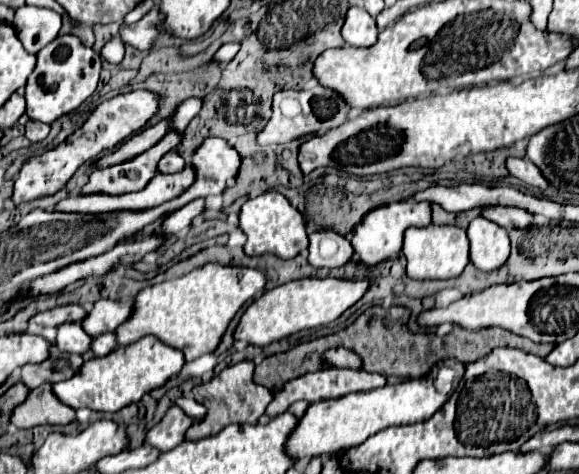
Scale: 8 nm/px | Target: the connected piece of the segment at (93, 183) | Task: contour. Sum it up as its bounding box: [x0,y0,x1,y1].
[80,131,180,195]

